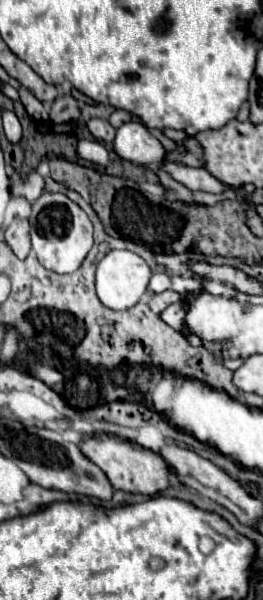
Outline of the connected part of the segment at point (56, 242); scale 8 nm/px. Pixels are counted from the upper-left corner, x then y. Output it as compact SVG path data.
M44 192L32 204L28 220L30 220L30 228L34 232L34 236L30 236L32 248L36 250L40 264L58 274L78 270L78 266L82 264L82 260L86 258L88 250L94 244L92 222L86 216L86 212L62 192Z

